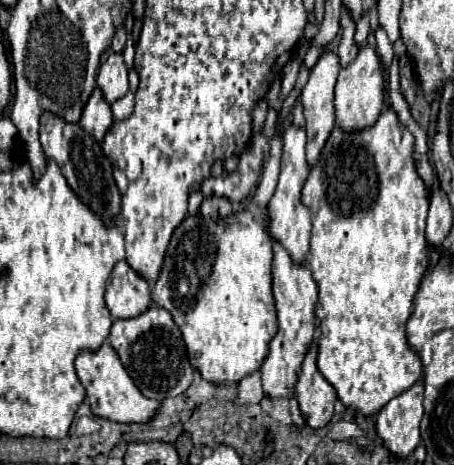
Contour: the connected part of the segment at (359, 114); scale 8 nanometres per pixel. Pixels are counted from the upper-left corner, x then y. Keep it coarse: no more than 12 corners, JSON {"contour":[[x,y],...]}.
{"contour":[[365,44],[339,72],[337,122],[371,126],[385,106],[385,76]]}

